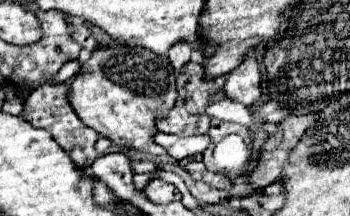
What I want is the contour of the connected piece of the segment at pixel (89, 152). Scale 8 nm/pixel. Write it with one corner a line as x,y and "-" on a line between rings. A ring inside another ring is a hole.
65,81
65,83
43,83
41,87
37,87
37,91
31,91
31,95
25,99
25,119
33,125
33,127
41,127
41,129
47,129
51,131
53,139
69,153
69,157
83,169
87,169
93,159
97,157
95,153
95,141
97,141
97,133
93,129
89,129
79,117
77,113
73,111
71,103
69,103
69,87
71,87
71,81

